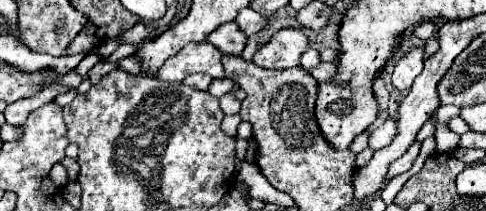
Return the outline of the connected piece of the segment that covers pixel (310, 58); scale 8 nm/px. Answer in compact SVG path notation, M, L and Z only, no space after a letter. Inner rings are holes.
M309 48L308 50L306 50L302 56L301 56L301 60L300 60L300 65L306 69L306 70L310 70L314 67L316 67L318 64L320 64L322 61L320 59L320 55L318 53L318 51Z

